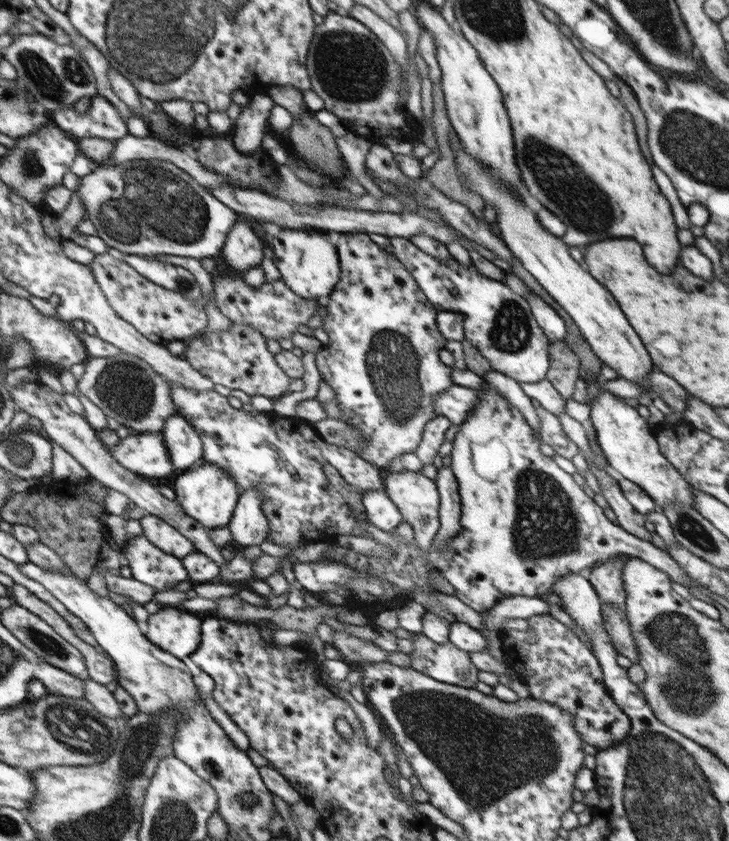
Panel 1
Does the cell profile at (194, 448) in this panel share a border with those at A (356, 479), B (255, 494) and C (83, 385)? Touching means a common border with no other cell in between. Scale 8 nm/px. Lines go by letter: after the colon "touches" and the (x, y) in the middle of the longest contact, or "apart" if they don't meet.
A: touches (195, 431)
B: apart
C: touches (165, 421)

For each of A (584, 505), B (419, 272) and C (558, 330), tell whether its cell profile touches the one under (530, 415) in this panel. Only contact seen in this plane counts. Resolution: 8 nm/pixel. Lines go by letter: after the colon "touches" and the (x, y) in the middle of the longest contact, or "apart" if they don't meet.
A: touches (510, 403)
B: touches (506, 375)
C: apart

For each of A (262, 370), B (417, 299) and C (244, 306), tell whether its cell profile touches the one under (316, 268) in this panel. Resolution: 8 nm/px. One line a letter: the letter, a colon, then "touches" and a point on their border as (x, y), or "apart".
A: apart
B: touches (340, 270)
C: touches (295, 292)

